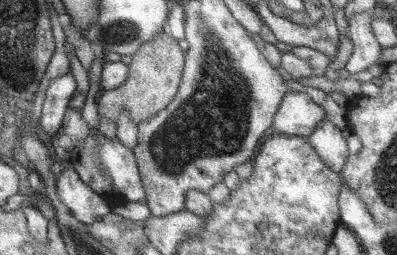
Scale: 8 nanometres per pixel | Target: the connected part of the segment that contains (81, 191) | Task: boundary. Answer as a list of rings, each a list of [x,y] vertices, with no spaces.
[[[69,165],[59,177],[56,187],[61,202],[72,210],[73,216],[83,224],[90,225],[101,220],[101,216],[112,212],[111,204],[85,184],[74,167]]]

